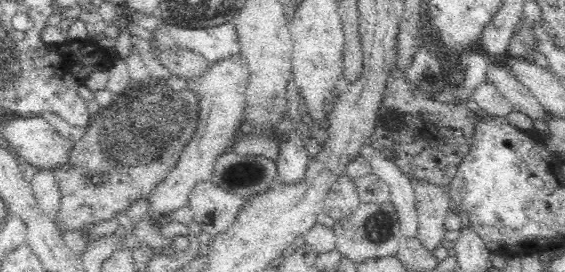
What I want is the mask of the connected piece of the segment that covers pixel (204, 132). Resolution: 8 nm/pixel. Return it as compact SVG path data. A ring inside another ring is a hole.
M239 54L213 65L208 64L202 70L197 88L199 94L197 129L185 144L175 167L153 188L148 197L147 213L151 214L151 222L159 224L159 229L166 222L170 222L172 215L181 207L188 207L189 195L199 181L211 181L215 160L221 154L230 151L232 143L240 132L243 107L246 105L246 92L250 83L247 61Z

